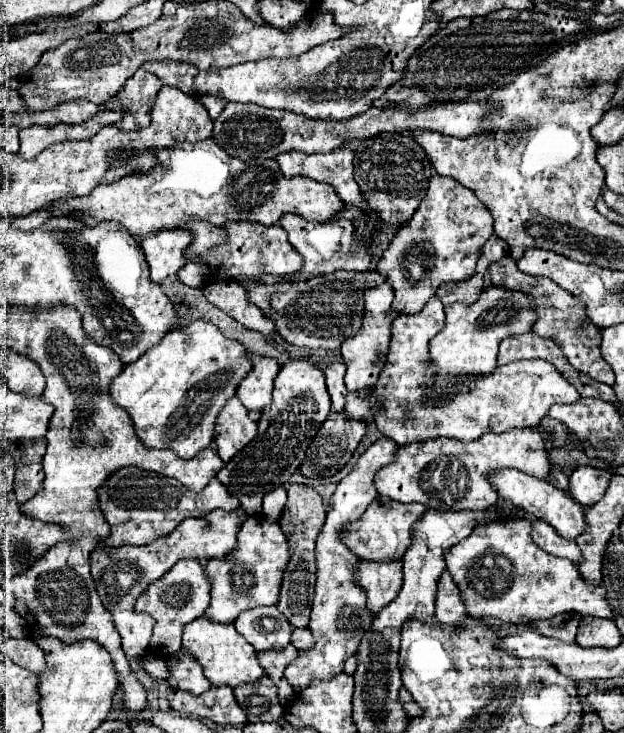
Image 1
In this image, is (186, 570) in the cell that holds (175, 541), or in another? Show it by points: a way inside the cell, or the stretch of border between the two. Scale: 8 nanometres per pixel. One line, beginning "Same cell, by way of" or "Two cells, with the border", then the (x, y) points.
Two cells, with the border (139, 598), (149, 585), (161, 580), (165, 573), (168, 573), (183, 559), (194, 559), (205, 563)

